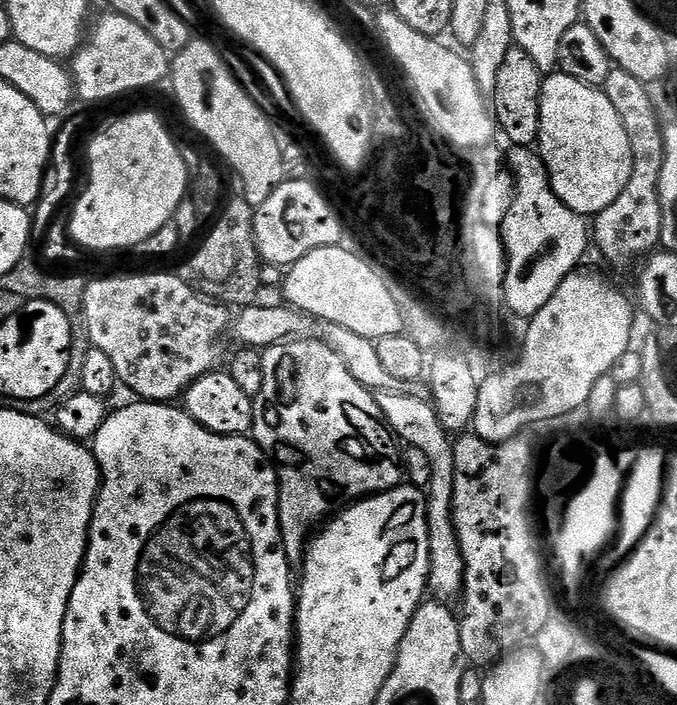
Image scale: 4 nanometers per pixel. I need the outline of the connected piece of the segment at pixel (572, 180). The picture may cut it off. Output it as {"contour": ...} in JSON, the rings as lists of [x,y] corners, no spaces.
{"contour":[[[556,70],[543,77],[544,85],[540,91],[540,138],[538,151],[544,159],[548,177],[552,183],[554,194],[570,210],[585,218],[595,217],[596,213],[606,210],[622,190],[626,190],[626,182],[630,182],[632,173],[632,151],[630,138],[626,138],[626,130],[622,127],[622,118],[618,118],[618,110],[610,103],[610,98],[600,88],[592,88],[589,84],[578,82],[578,78],[570,78],[565,72]]]}

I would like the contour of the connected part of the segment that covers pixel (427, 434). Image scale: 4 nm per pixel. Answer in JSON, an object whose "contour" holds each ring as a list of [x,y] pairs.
{"contour":[[[375,393],[382,414],[388,419],[388,425],[397,441],[403,442],[409,448],[422,450],[430,462],[430,482],[426,489],[428,497],[428,549],[430,550],[430,570],[428,571],[428,592],[437,601],[452,602],[464,591],[464,559],[460,546],[456,543],[456,523],[452,517],[454,506],[454,484],[456,482],[456,467],[454,466],[454,440],[449,431],[444,428],[436,407],[431,399],[417,394]]]}

